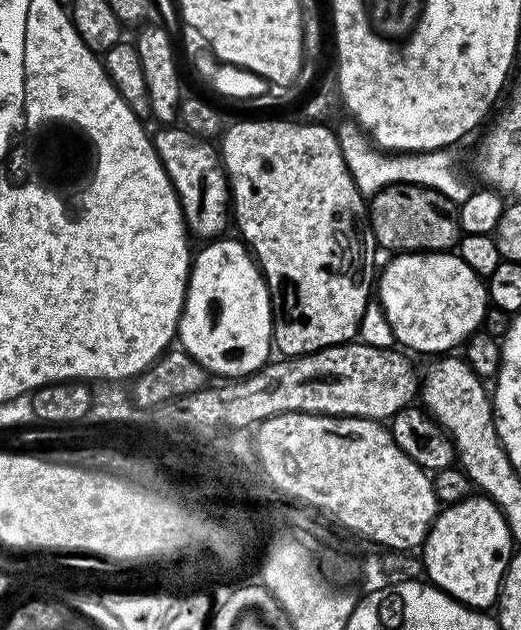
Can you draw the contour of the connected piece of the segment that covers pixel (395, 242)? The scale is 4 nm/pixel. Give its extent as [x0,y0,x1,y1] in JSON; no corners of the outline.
[368,183,463,253]

